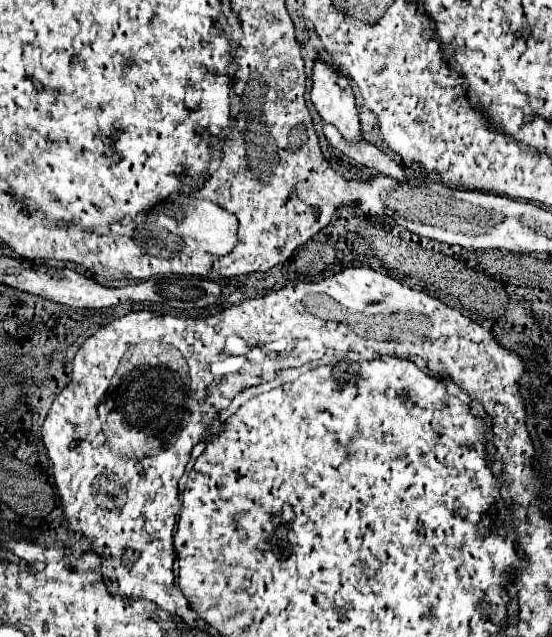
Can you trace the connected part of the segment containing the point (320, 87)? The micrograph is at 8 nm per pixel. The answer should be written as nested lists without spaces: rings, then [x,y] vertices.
[[[317,58],[311,80],[311,102],[321,114],[321,118],[327,124],[333,124],[343,136],[347,136],[347,140],[359,140],[359,112],[345,74],[327,66],[323,58]]]

